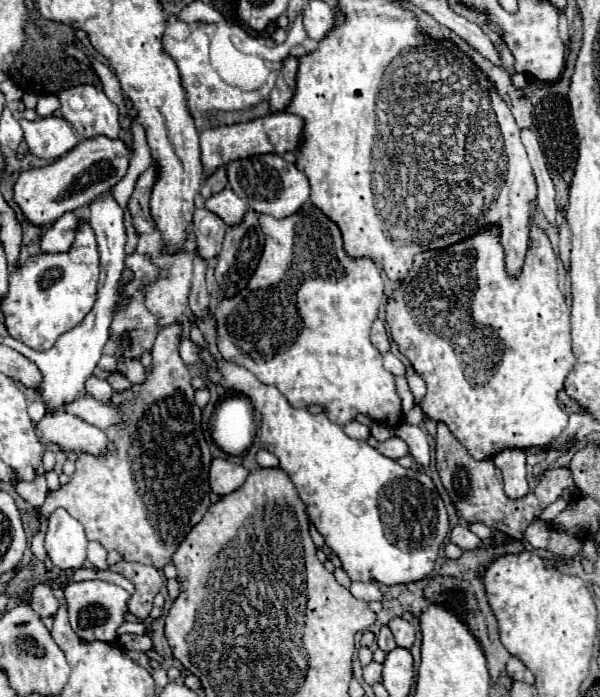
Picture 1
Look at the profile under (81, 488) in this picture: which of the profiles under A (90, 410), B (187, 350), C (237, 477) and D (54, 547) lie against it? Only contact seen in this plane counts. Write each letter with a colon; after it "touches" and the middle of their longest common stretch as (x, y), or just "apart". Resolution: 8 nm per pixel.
A: touches (119, 416)
B: touches (180, 354)
C: touches (208, 476)
D: touches (72, 517)

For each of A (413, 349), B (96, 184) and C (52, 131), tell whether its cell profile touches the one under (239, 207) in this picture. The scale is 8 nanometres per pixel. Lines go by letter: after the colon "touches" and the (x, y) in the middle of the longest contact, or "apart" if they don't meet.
A: apart
B: apart
C: apart

